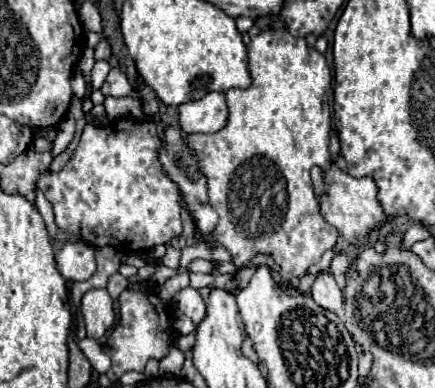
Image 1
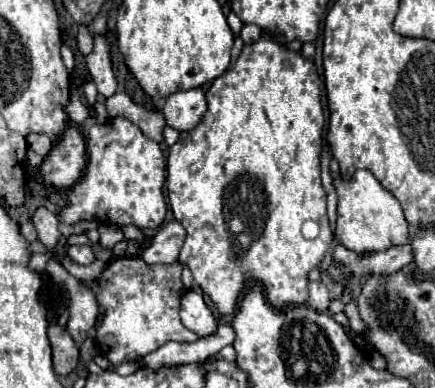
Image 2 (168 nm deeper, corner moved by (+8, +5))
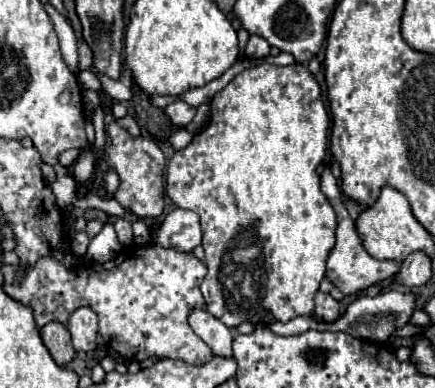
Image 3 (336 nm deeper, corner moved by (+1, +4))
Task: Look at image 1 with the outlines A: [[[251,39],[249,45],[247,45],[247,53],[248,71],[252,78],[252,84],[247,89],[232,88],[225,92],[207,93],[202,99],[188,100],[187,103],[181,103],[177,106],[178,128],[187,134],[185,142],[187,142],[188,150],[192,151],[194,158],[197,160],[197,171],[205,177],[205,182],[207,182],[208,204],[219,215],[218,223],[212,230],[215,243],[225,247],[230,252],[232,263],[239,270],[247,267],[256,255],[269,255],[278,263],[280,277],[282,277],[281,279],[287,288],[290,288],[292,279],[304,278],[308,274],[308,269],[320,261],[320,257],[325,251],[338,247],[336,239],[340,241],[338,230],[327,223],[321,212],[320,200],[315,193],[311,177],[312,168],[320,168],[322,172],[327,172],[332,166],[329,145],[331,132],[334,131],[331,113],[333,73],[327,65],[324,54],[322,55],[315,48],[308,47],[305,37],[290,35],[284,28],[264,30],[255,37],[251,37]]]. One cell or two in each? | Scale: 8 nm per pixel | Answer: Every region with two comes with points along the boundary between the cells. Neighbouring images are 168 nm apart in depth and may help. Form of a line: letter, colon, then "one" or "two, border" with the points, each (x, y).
A: two, border (225, 92), (227, 118), (224, 125), (214, 132), (187, 134)

